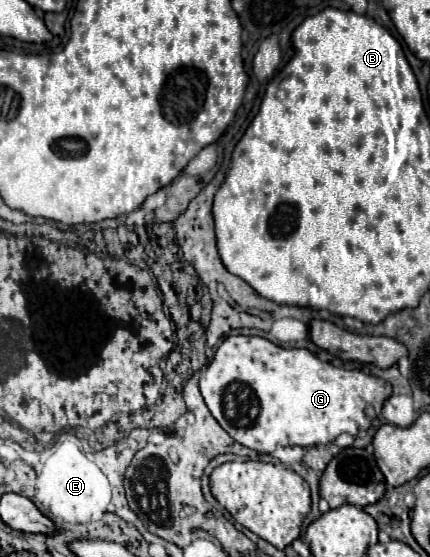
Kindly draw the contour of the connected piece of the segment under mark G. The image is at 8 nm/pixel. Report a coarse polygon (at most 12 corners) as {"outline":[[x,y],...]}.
{"outline":[[262,337],[222,341],[202,397],[258,453],[358,435],[388,381]]}

